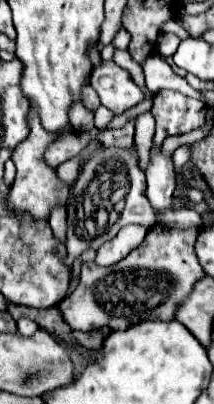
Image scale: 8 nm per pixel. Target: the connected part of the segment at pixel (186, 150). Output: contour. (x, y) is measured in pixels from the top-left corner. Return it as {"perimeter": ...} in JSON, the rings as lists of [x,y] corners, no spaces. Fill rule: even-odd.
{"perimeter":[[[180,146],[176,152],[174,152],[174,164],[176,164],[176,172],[180,172],[180,168],[190,160],[190,146]]]}

